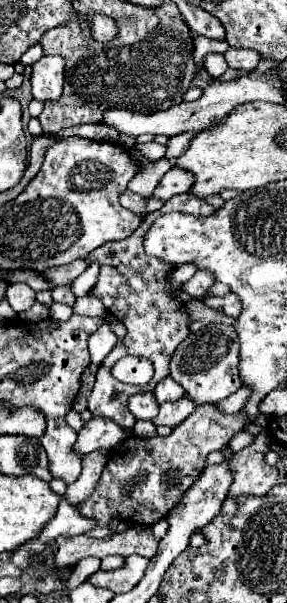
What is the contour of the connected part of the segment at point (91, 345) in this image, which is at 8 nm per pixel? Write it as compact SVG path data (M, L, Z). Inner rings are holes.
M104 321L104 325L88 339L88 349L90 349L90 359L94 365L100 365L108 353L112 351L112 347L116 345L116 335L112 333L108 321Z

